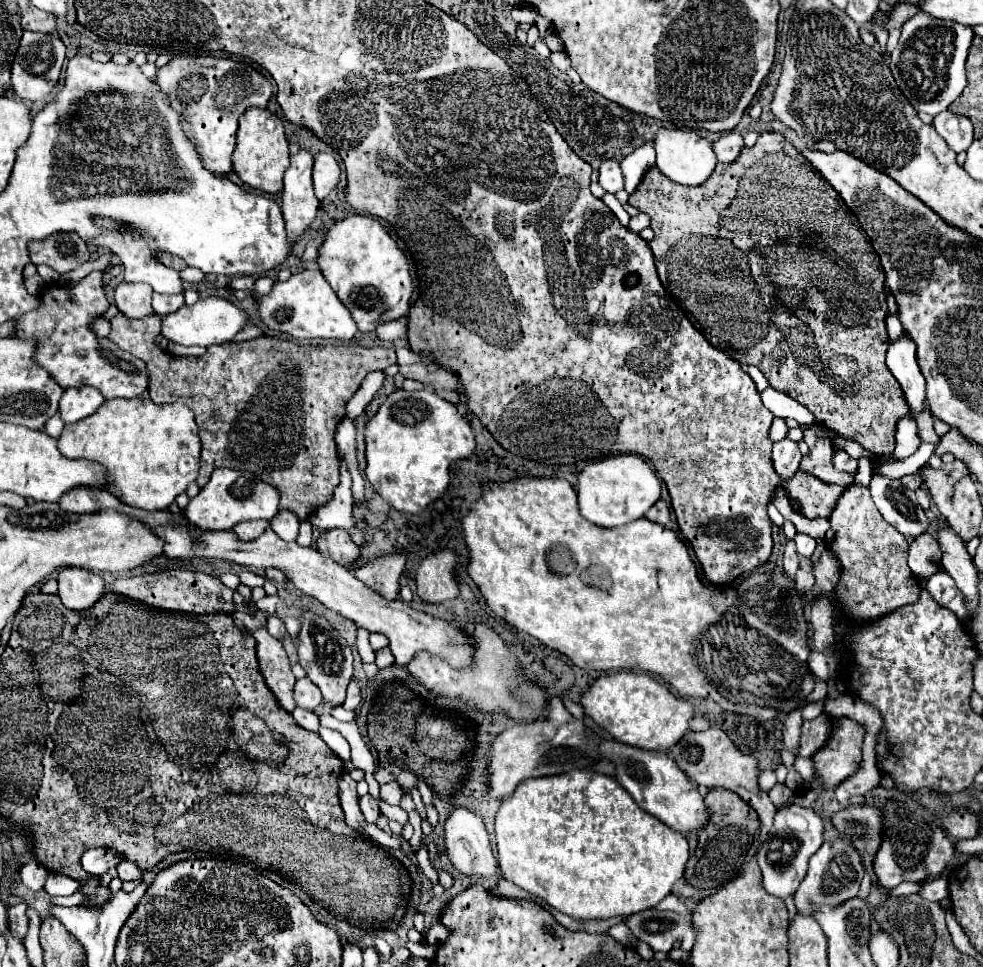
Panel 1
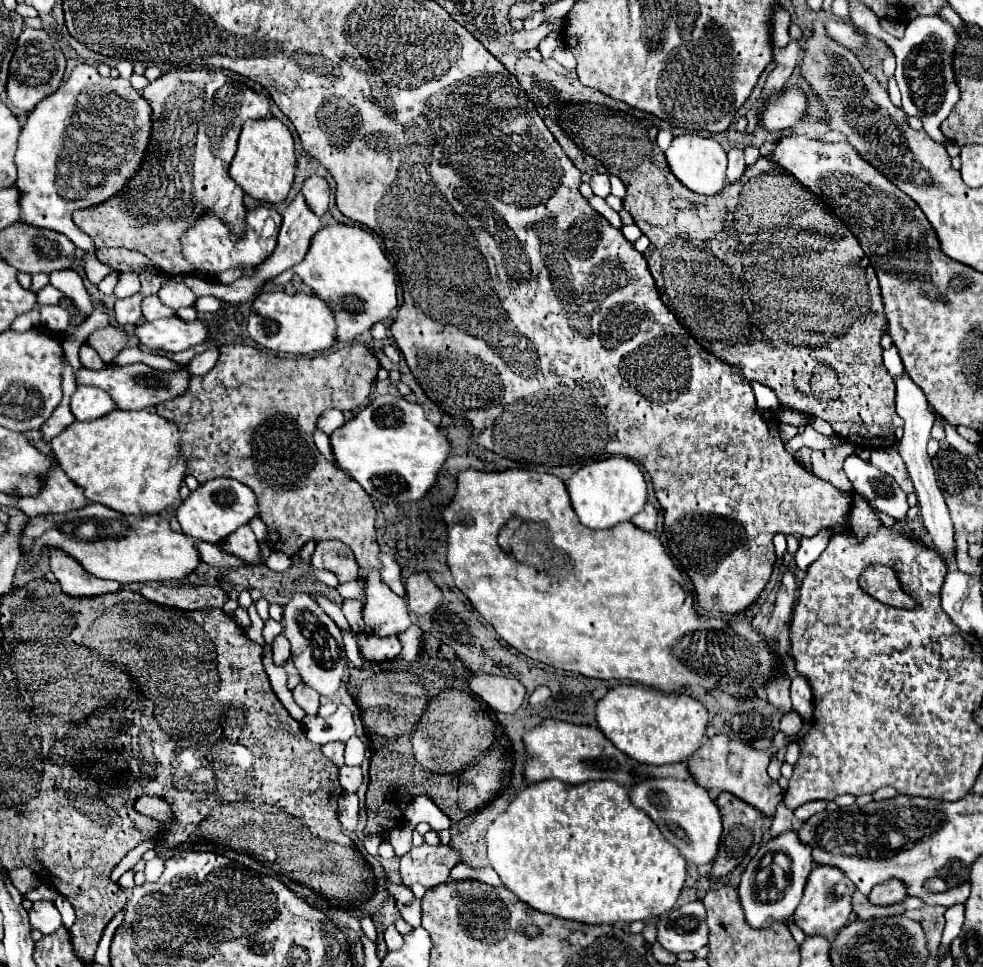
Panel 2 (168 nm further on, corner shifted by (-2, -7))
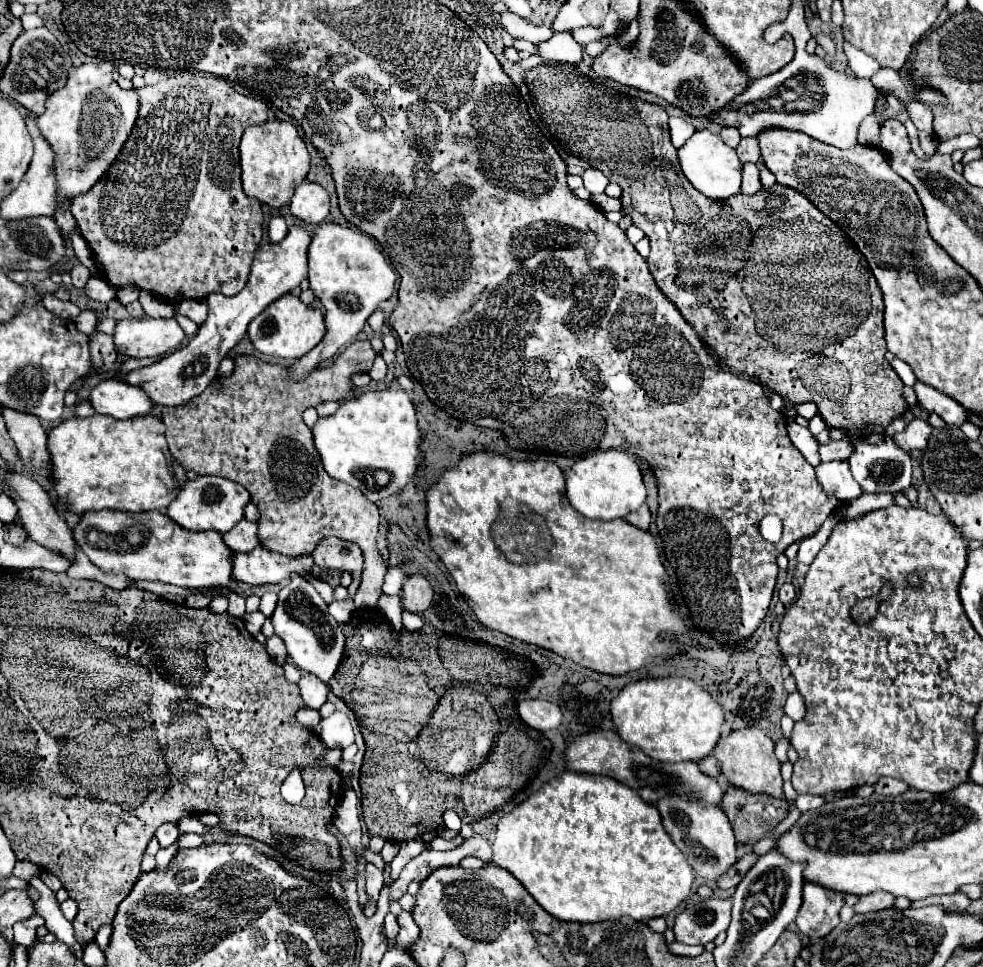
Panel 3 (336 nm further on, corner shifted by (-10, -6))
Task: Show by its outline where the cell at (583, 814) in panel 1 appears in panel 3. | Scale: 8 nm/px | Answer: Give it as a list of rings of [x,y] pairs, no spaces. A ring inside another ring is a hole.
[[[562,772],[560,776],[552,778],[550,782],[546,782],[540,790],[536,790],[534,794],[530,794],[522,804],[518,804],[512,812],[504,814],[498,824],[496,824],[496,838],[492,844],[492,862],[504,870],[508,870],[514,878],[518,878],[522,882],[522,886],[534,896],[534,900],[554,918],[560,920],[568,920],[568,922],[604,922],[604,920],[618,920],[622,916],[630,916],[638,922],[648,922],[650,918],[656,916],[666,916],[672,910],[676,910],[682,900],[688,898],[690,888],[692,888],[692,880],[694,880],[694,870],[690,868],[690,864],[686,862],[686,858],[682,856],[682,852],[676,848],[676,844],[670,840],[670,836],[666,834],[660,814],[656,810],[654,804],[644,802],[632,788],[624,786],[622,782],[608,778],[608,776],[594,776],[594,774],[578,774],[578,772]]]

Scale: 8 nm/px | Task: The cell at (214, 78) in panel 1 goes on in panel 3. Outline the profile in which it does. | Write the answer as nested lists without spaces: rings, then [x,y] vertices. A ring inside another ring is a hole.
[[[184,71],[166,79],[162,78],[158,83],[146,85],[136,89],[136,91],[140,96],[140,116],[138,116],[136,128],[132,130],[126,146],[122,148],[118,160],[112,164],[112,168],[106,172],[106,176],[90,192],[72,200],[70,210],[80,224],[80,234],[86,238],[94,256],[102,262],[106,280],[118,288],[134,284],[134,286],[148,290],[148,292],[152,292],[160,298],[166,298],[166,300],[188,300],[188,298],[200,300],[200,298],[208,296],[210,292],[234,296],[248,282],[250,262],[254,260],[254,254],[256,254],[258,244],[262,240],[262,224],[264,224],[260,202],[246,196],[242,190],[238,146],[240,146],[240,138],[242,138],[244,128],[248,128],[252,124],[262,124],[266,120],[266,104],[262,100],[254,100],[252,96],[240,94],[238,90],[234,90],[230,86],[230,82],[226,78],[222,80],[222,78],[216,78],[212,74],[202,74],[202,72],[191,74],[189,71]]]

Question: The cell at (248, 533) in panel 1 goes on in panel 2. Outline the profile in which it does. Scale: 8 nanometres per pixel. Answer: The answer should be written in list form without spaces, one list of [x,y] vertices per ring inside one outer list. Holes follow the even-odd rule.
[[[248,525],[238,527],[226,539],[222,539],[220,547],[226,553],[238,555],[240,559],[246,559],[246,561],[252,561],[258,555],[258,541],[256,541],[256,537],[254,537],[254,533],[252,533],[252,529]]]

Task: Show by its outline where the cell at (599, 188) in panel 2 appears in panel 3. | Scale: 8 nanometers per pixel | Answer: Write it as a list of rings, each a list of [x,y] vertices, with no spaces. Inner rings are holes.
[[[588,168],[582,174],[582,180],[584,180],[586,190],[590,190],[592,194],[602,194],[606,190],[606,186],[610,184],[610,180],[600,170],[596,170],[596,168]]]

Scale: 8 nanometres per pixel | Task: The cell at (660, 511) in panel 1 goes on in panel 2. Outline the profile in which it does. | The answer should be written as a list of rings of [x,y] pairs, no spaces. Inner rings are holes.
[[[648,503],[648,505],[644,505],[644,511],[640,511],[638,515],[634,515],[630,521],[636,525],[636,527],[640,527],[640,529],[646,529],[646,531],[654,531],[654,527],[656,527],[656,509]]]

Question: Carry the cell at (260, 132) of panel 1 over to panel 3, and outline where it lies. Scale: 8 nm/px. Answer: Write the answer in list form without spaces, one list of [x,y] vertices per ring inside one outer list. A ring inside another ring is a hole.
[[[272,120],[244,130],[240,142],[240,166],[244,192],[260,200],[262,204],[282,208],[290,204],[296,186],[304,182],[310,170],[310,154],[294,124],[284,120]]]

